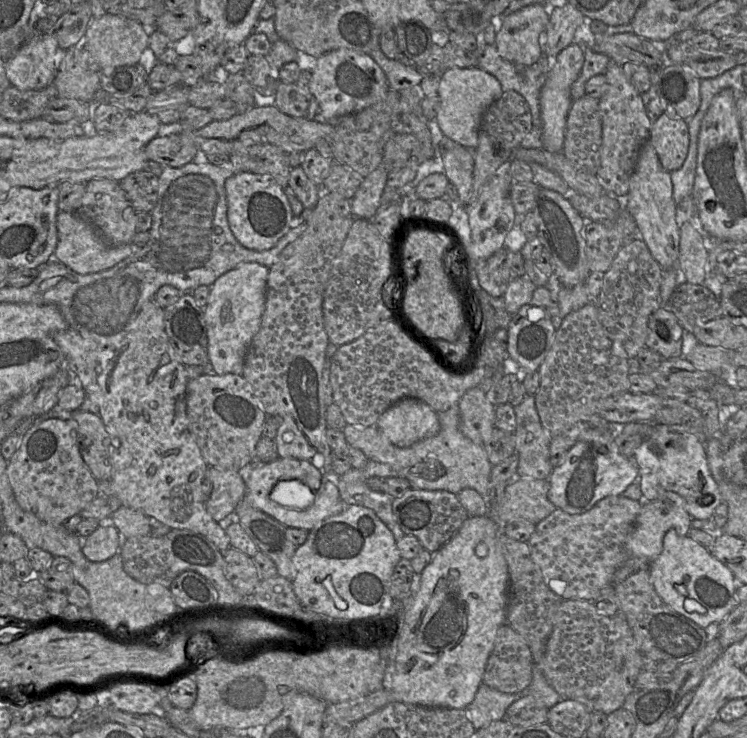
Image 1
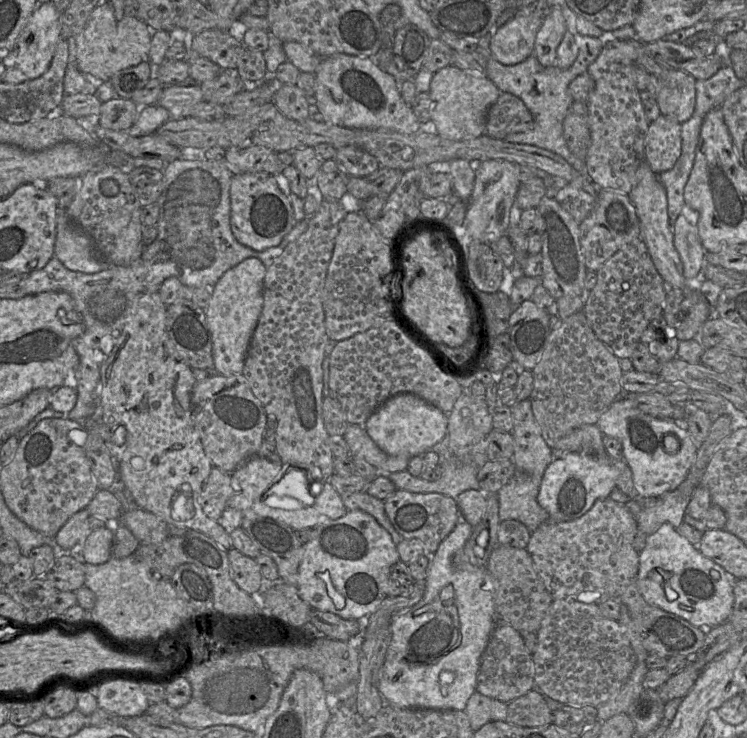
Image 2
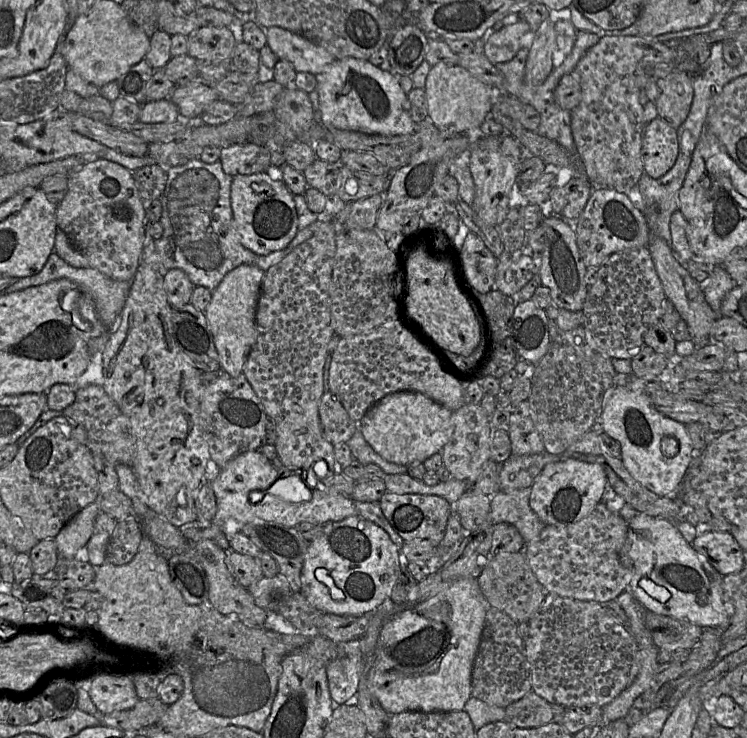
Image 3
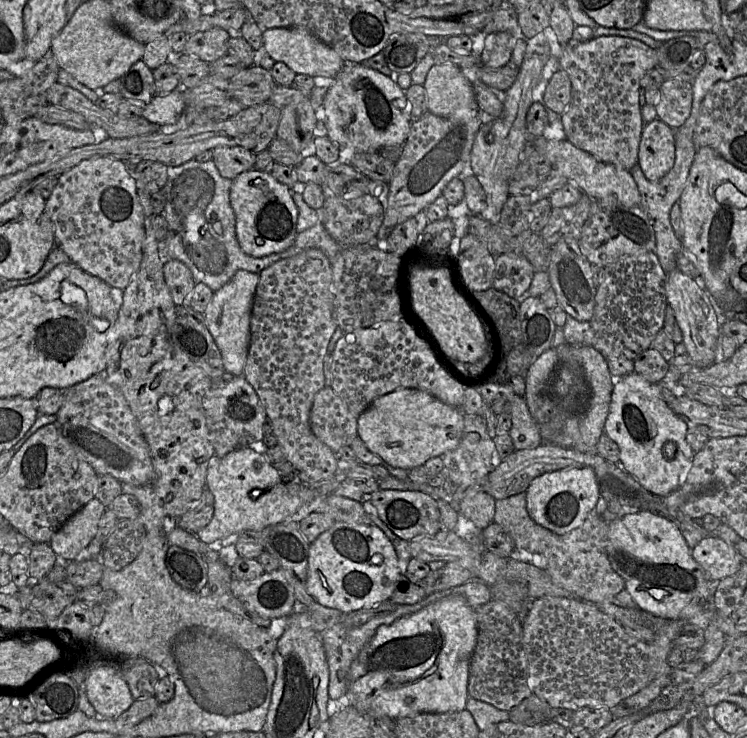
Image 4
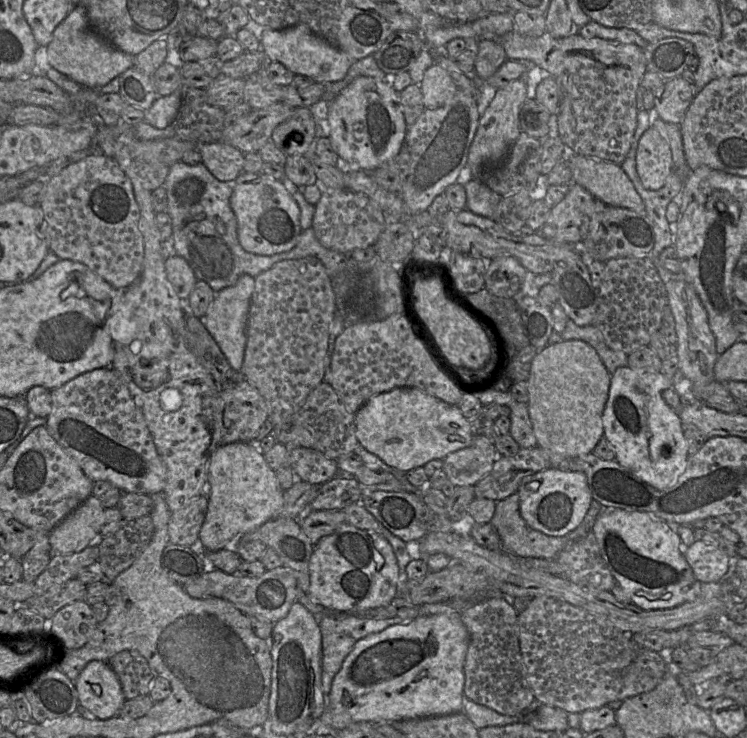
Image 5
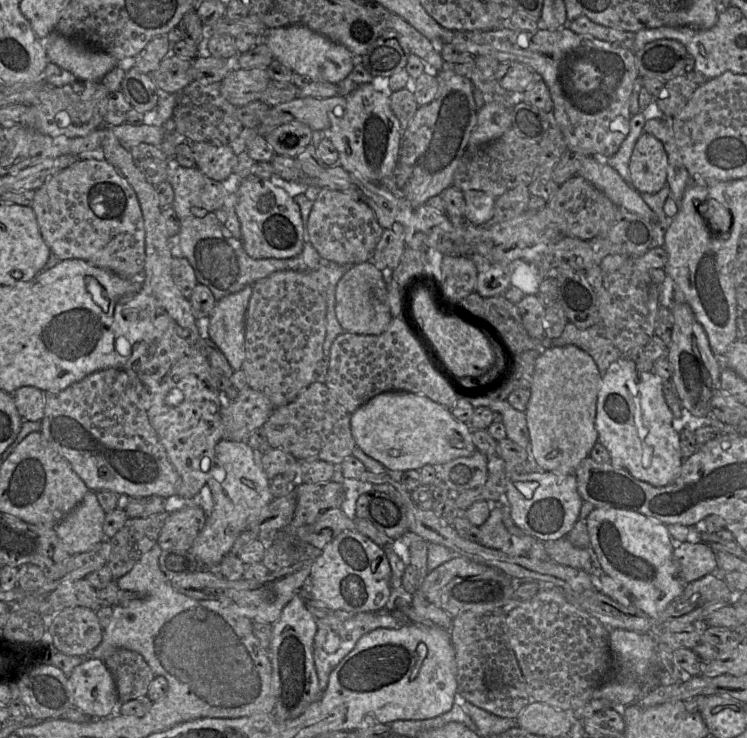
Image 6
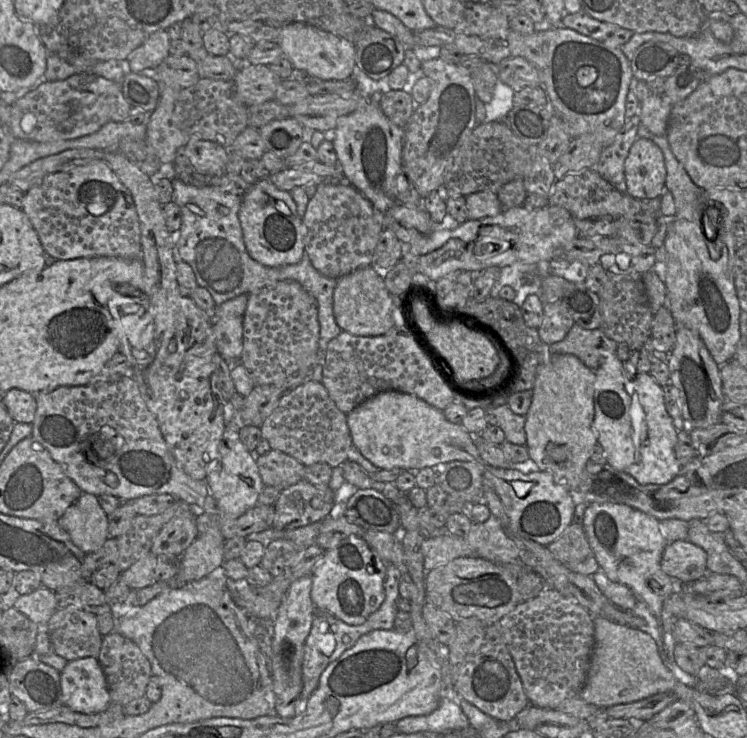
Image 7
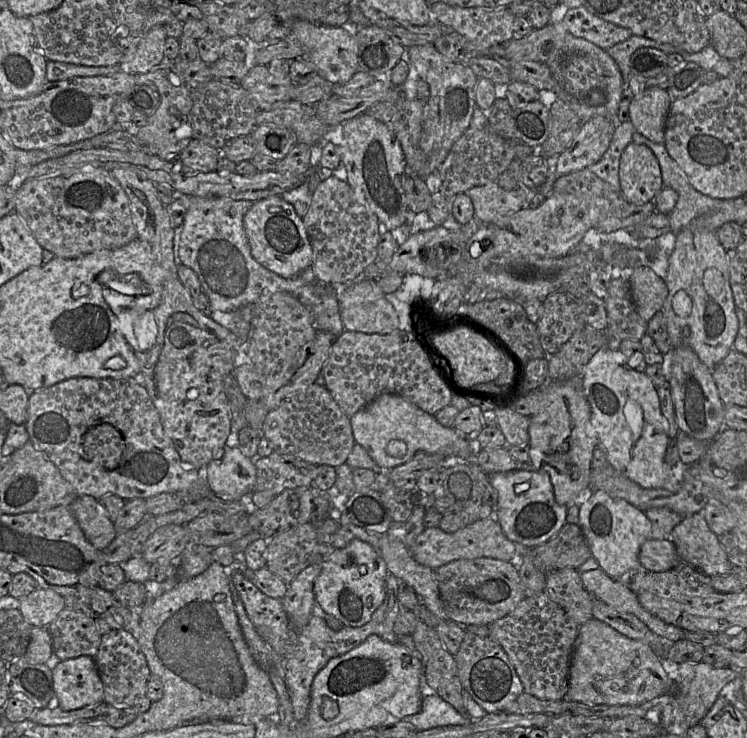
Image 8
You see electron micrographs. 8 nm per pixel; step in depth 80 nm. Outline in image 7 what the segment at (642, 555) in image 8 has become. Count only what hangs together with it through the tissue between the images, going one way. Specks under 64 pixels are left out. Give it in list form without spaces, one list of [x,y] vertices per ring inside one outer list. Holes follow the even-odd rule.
[[[688,540],[674,541],[668,543],[664,549],[661,568],[676,582],[690,584],[708,573],[707,554]]]

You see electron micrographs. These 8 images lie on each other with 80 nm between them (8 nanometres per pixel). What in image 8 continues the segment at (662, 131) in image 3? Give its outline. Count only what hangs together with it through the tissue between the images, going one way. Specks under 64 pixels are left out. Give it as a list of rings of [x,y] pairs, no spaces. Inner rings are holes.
[[[630,144],[619,163],[620,193],[636,205],[655,200],[664,187],[656,155],[639,144]]]

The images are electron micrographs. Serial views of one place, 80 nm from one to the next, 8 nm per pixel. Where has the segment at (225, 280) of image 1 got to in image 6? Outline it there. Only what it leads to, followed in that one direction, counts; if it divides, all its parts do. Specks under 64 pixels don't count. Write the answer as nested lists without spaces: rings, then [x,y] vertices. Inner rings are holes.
[[[252,285],[216,302],[208,319],[199,319],[200,333],[207,336],[225,355],[232,369],[242,369],[245,357],[245,320]]]

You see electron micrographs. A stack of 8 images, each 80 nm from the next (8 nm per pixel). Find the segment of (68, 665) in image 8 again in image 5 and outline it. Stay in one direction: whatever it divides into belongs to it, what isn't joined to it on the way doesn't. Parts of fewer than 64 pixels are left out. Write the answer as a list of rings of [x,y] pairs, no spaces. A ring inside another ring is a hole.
[[[89,662],[75,681],[78,703],[105,720],[117,716],[126,701],[121,683],[107,662]]]

